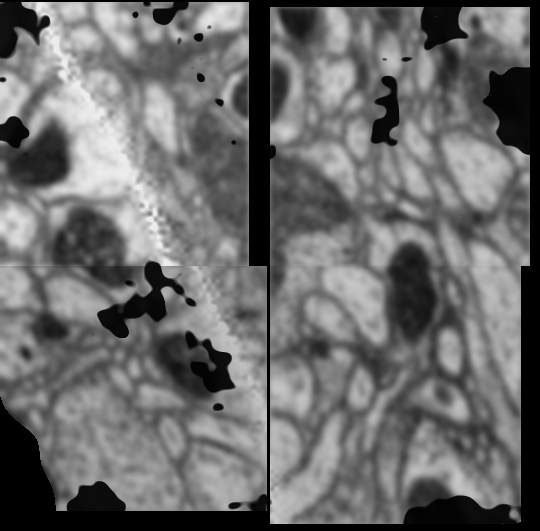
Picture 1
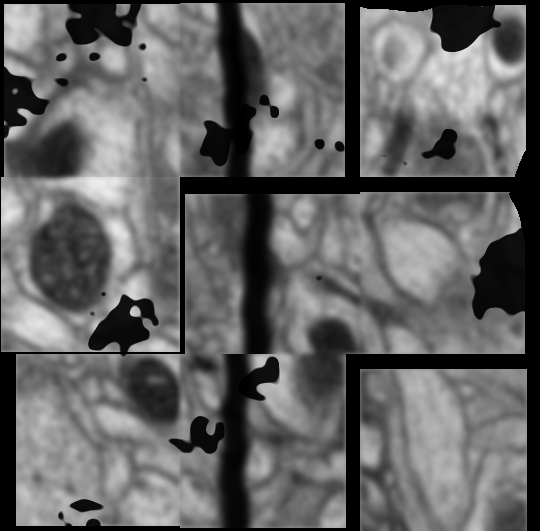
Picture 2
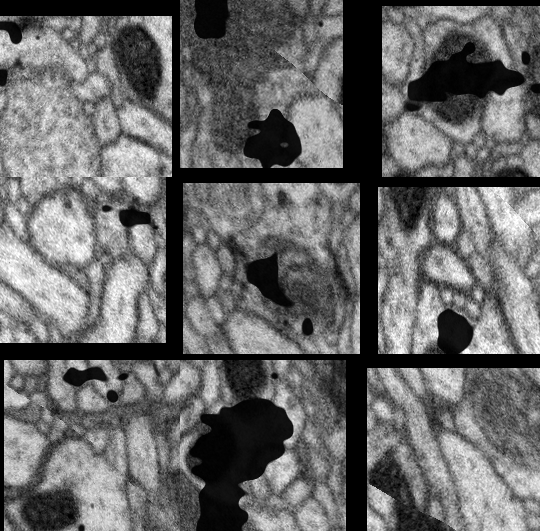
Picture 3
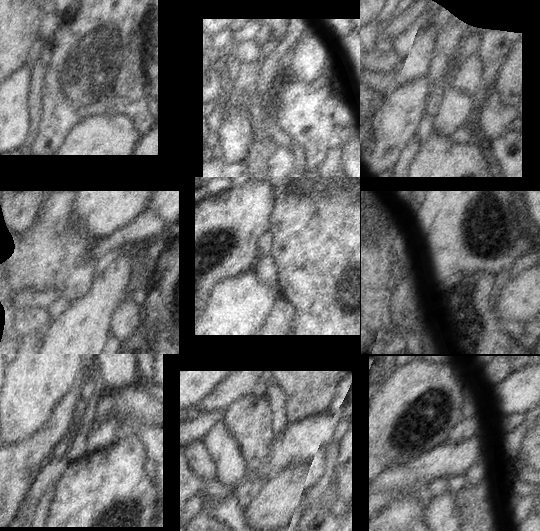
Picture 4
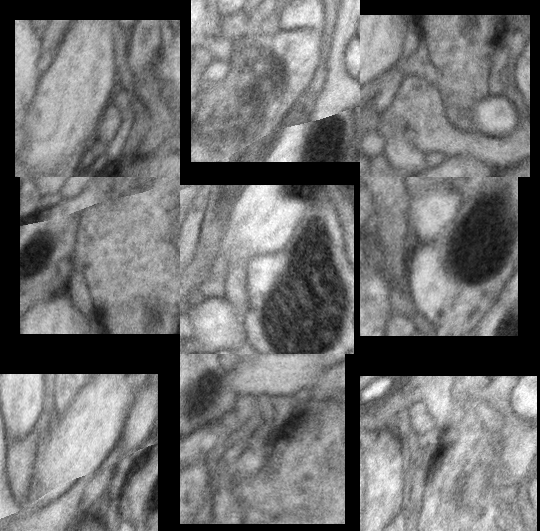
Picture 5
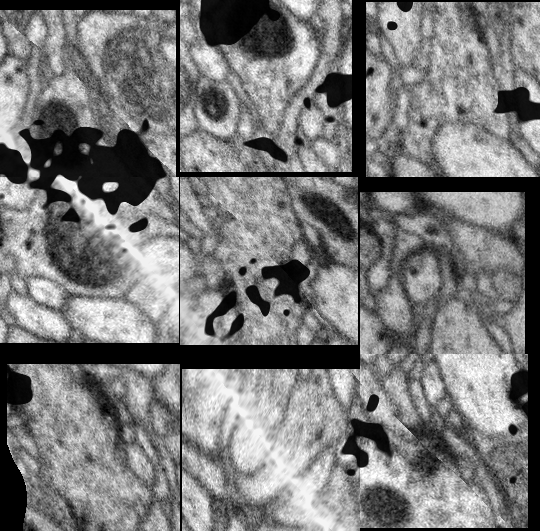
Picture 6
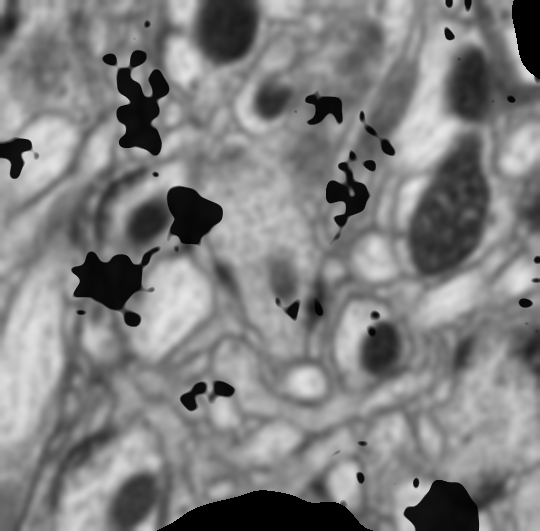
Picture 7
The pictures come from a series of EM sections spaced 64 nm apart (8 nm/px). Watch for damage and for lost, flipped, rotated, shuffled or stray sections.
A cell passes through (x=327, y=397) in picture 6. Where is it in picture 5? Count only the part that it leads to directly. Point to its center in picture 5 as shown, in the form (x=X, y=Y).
(x=419, y=114)

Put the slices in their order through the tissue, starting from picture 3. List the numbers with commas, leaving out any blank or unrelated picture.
3, 1, 2, 4, 7, 5, 6

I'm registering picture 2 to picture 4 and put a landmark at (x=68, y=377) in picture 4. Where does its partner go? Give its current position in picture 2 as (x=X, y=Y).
(x=412, y=467)

